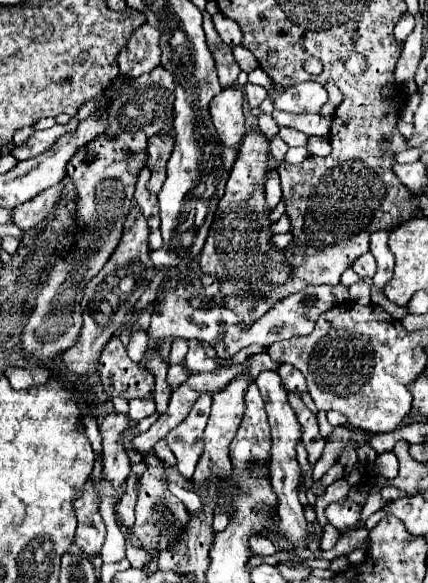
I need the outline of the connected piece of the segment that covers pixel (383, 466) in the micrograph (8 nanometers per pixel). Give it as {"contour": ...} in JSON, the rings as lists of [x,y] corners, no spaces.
{"contour":[[[393,453],[379,455],[373,465],[373,473],[385,473],[385,477],[397,477],[397,473],[399,473],[397,457]]]}

